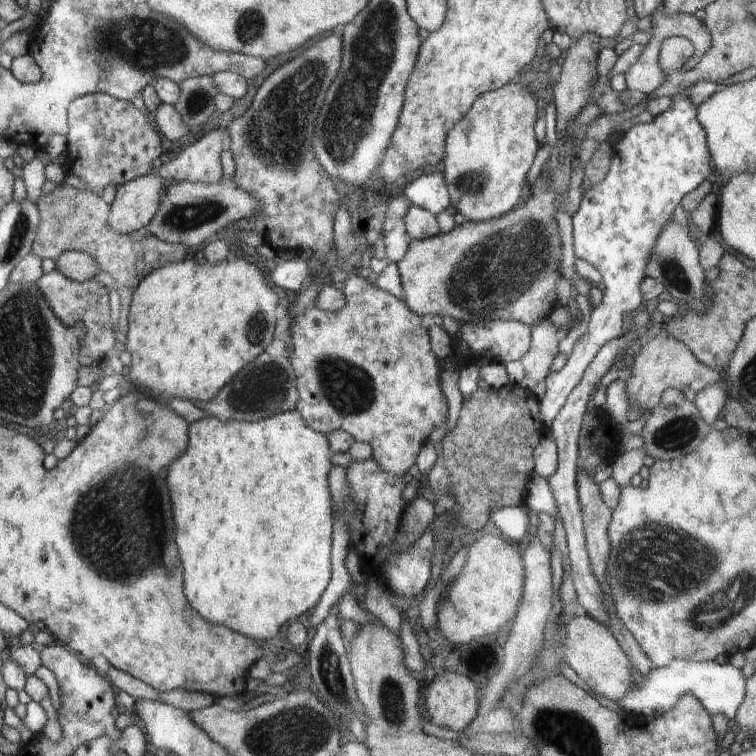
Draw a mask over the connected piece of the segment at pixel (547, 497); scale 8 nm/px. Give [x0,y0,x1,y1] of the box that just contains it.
[524,471,558,518]

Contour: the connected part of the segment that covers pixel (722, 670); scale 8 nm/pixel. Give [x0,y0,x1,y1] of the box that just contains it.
[618,660,746,720]

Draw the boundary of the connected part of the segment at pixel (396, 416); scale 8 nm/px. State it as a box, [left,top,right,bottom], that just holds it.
[289,271,448,477]

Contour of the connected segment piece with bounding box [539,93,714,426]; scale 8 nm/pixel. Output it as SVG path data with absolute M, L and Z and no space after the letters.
M681 93L675 94L672 107L669 110L655 116L656 118L652 122L632 124L626 132L622 132L622 136L614 142L612 162L610 162L610 170L608 170L606 178L598 186L590 185L584 189L580 208L576 210L572 218L574 256L577 260L584 260L584 262L592 264L600 273L602 277L600 287L604 292L604 302L602 302L600 310L591 312L589 328L586 328L586 334L582 334L574 342L572 354L570 354L570 358L567 358L565 366L558 372L549 372L543 380L546 391L542 400L539 400L539 408L540 420L544 422L545 426L551 424L552 420L556 418L556 414L566 404L568 396L580 384L586 369L600 348L609 340L624 336L622 332L624 312L634 311L643 304L640 283L646 277L646 262L648 262L652 248L656 246L660 232L672 219L672 213L680 204L680 200L688 192L692 192L694 188L700 186L714 172L706 142L706 133L700 126L696 114L698 114L697 106L690 102L689 97Z

